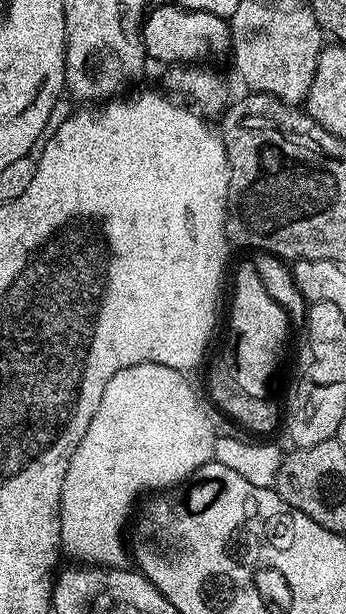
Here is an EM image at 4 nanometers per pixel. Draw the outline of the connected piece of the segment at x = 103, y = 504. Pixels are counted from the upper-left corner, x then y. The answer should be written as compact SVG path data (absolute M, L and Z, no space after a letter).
M139 364L126 370L118 370L106 390L102 390L102 402L82 438L78 450L70 458L66 478L62 482L60 499L60 547L73 556L73 561L84 566L120 566L126 560L126 540L120 535L124 523L143 492L156 494L183 485L194 475L198 466L212 459L217 433L200 405L194 389L188 385L189 377L161 364Z

